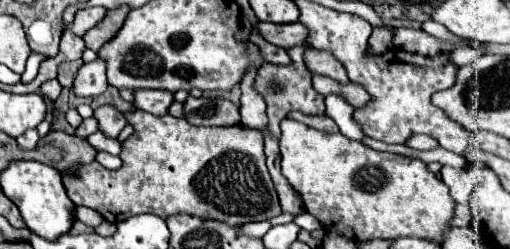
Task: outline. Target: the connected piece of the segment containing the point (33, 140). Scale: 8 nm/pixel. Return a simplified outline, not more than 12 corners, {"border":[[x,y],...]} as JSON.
{"border":[[35,128],[17,138],[23,150],[37,146],[39,134]]}

